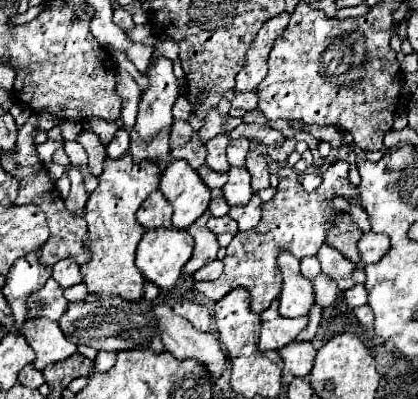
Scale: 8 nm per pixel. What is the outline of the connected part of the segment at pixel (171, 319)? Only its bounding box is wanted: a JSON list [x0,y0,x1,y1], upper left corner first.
[151,305,227,379]

